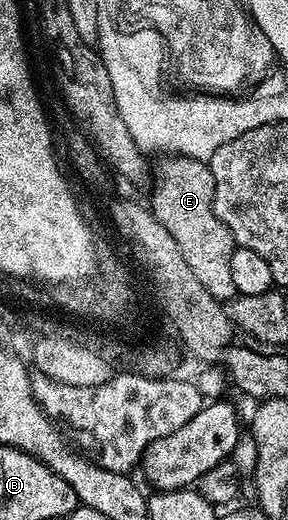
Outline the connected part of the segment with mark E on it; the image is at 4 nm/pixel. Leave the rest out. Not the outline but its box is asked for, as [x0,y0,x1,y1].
[150,156,238,301]

